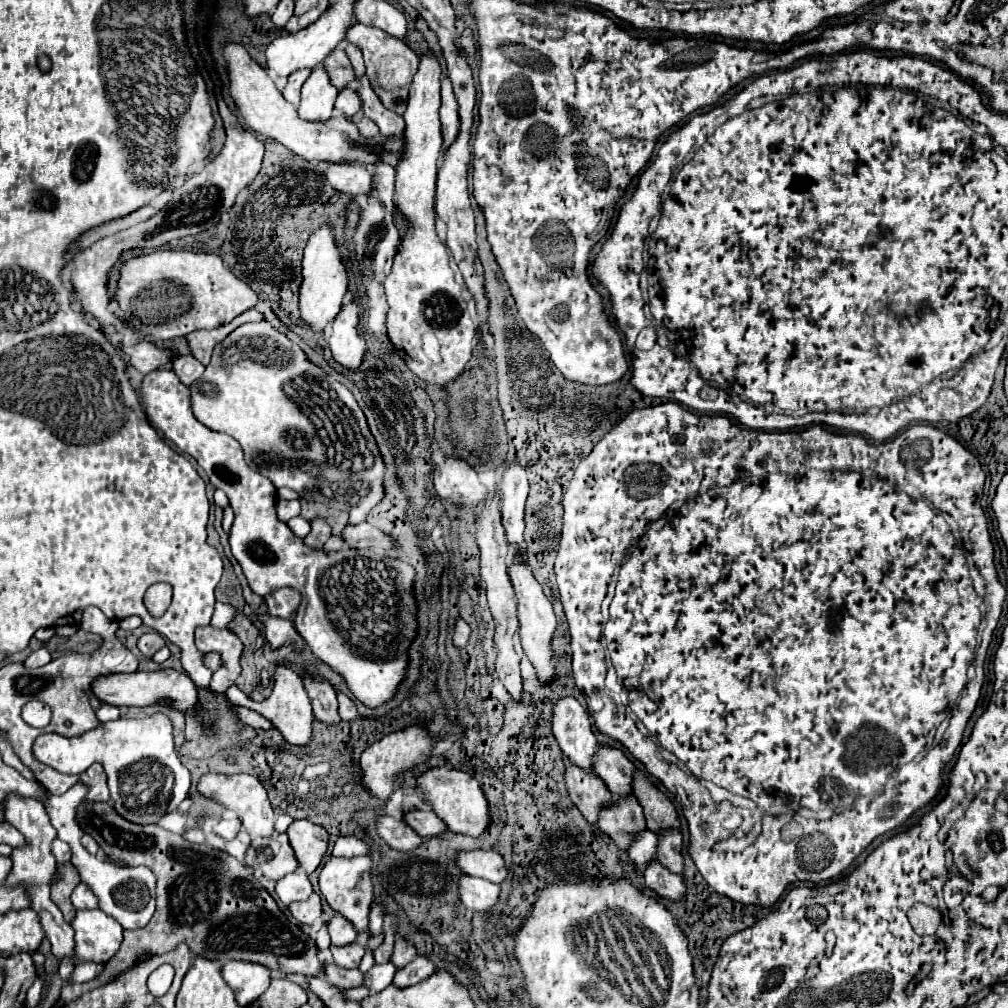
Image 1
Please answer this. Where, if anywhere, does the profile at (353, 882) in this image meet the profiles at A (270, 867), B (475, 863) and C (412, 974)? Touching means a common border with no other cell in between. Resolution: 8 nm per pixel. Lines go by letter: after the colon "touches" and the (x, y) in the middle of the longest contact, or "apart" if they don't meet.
A: apart
B: apart
C: apart

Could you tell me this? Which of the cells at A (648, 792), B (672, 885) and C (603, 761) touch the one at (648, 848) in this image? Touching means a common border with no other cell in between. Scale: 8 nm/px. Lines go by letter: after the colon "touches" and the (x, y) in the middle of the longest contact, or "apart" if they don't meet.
A: touches (652, 831)
B: touches (650, 863)
C: apart

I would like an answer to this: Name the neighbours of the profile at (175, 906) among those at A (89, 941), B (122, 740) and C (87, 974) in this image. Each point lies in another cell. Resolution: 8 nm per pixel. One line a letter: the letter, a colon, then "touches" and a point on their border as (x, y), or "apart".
A: touches (118, 948)
B: touches (127, 819)
C: touches (90, 979)

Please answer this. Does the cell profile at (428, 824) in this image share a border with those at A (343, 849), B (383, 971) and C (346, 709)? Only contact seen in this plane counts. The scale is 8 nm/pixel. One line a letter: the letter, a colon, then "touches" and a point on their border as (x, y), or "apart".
A: apart
B: apart
C: apart

